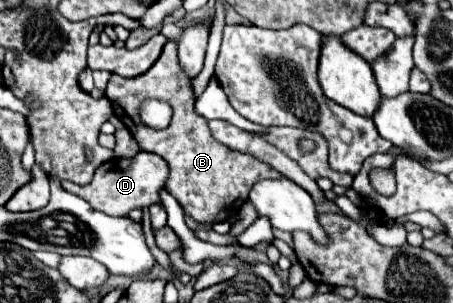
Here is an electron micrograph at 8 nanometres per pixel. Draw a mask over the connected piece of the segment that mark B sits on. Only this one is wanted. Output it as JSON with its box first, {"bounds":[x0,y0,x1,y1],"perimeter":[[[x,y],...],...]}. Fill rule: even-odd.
{"bounds":[107,41,283,225],"perimeter":[[[167,41],[161,57],[155,61],[155,65],[147,73],[133,79],[111,75],[107,85],[107,97],[113,105],[115,115],[133,133],[141,151],[157,153],[167,161],[171,173],[165,189],[179,201],[185,215],[189,215],[197,223],[213,225],[219,221],[229,221],[229,217],[235,217],[239,213],[239,207],[243,205],[243,201],[247,201],[249,189],[257,181],[283,177],[279,171],[271,169],[267,163],[255,159],[253,155],[233,151],[211,137],[207,119],[199,117],[193,111],[195,97],[191,91],[189,77],[185,77],[179,69],[175,41]],[[147,99],[159,99],[171,105],[173,117],[169,127],[152,129],[139,119],[139,109]]]}

